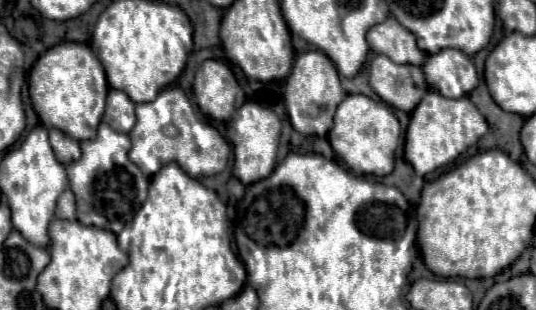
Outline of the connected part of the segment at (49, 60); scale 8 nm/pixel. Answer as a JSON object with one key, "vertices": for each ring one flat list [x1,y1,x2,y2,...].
{"vertices":[[64,42,42,54,29,72,29,93,40,122,82,142,94,138,109,92,104,68,96,54,80,42]]}

